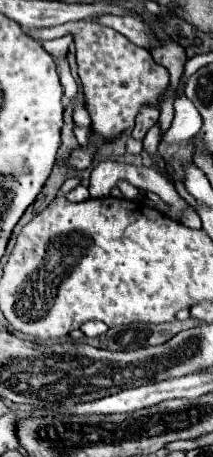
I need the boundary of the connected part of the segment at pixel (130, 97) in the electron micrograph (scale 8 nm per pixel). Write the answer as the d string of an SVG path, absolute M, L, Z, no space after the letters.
M94 21L66 23L50 29L24 29L32 39L54 39L72 35L78 57L78 75L84 91L84 103L92 119L92 127L106 139L134 129L134 117L142 105L156 103L160 91L168 87L168 71L154 63L146 49L136 47L118 31Z

